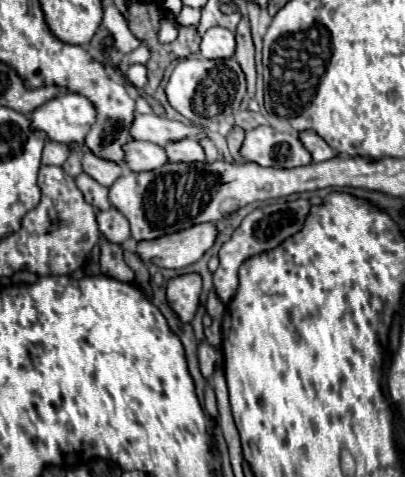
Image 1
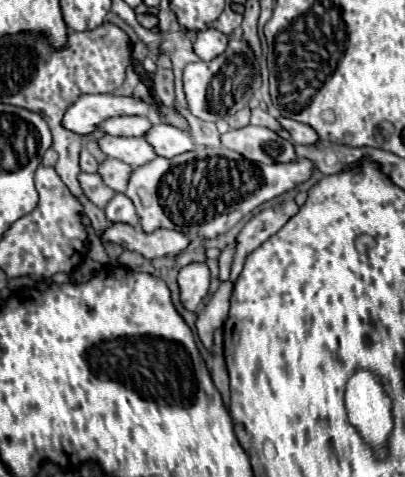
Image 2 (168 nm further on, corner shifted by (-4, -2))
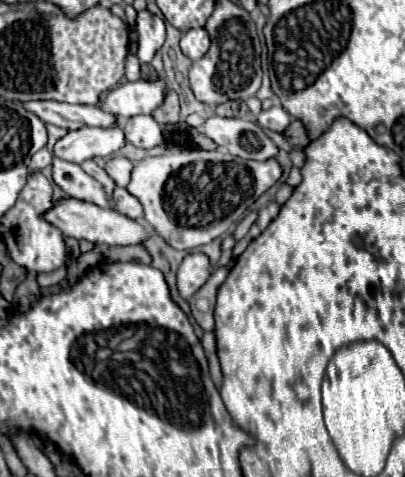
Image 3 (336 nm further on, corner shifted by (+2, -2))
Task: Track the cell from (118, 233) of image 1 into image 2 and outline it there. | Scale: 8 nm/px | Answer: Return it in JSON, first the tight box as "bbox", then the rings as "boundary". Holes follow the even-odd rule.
{"bbox":[105,193,139,227],"boundary":[[[117,193],[109,205],[105,207],[105,215],[111,223],[127,223],[131,227],[139,227],[139,217],[135,213],[135,207],[131,199],[127,199],[123,193]]]}

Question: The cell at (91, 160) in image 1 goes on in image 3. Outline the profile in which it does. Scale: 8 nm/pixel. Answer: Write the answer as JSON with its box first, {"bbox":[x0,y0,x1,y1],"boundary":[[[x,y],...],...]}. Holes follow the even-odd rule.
{"bbox":[105,157,133,187],"boundary":[[[113,157],[107,161],[105,171],[109,173],[109,177],[117,183],[117,187],[127,187],[129,179],[131,179],[131,171],[133,171],[133,163],[127,157]]]}

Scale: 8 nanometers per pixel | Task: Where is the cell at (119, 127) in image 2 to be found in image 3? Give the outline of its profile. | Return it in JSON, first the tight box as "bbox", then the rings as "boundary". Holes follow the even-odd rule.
{"bbox":[21,101,115,129],"boundary":[[[29,101],[21,105],[35,113],[43,123],[63,129],[81,129],[83,125],[111,127],[115,123],[115,117],[101,111],[97,105],[71,105],[59,101]]]}

